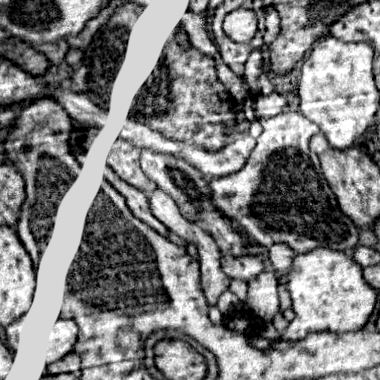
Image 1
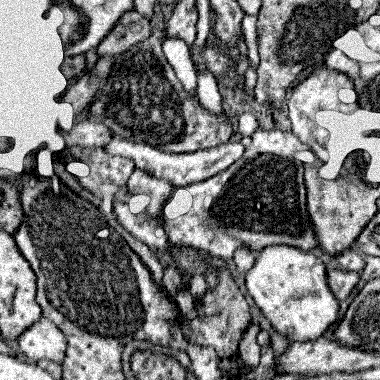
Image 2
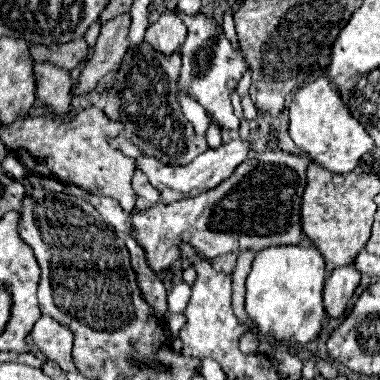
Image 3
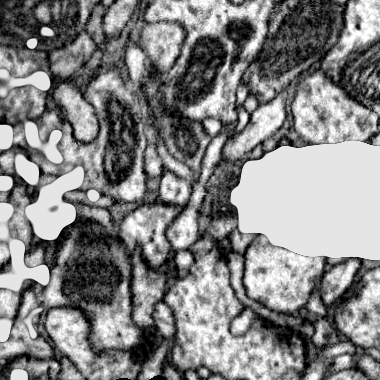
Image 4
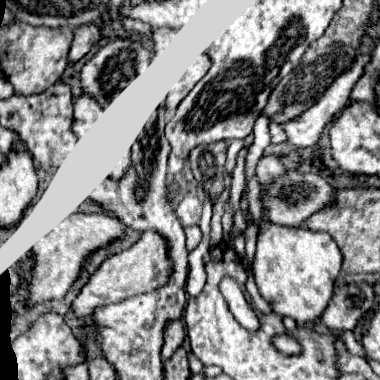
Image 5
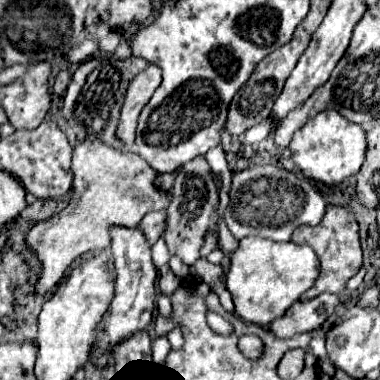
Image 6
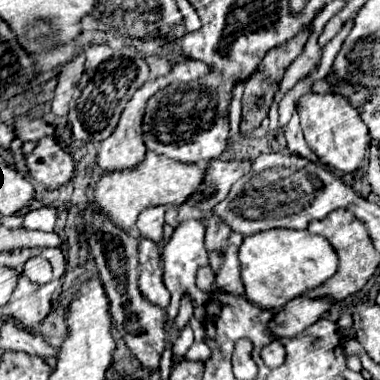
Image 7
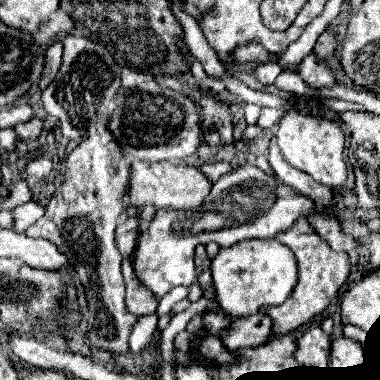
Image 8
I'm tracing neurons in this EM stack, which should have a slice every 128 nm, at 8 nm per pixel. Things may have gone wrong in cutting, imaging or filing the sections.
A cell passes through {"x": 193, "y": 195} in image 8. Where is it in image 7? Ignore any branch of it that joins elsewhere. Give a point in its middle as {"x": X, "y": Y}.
{"x": 160, "y": 182}

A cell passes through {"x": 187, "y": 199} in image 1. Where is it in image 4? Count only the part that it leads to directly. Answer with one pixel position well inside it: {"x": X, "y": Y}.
{"x": 154, "y": 166}

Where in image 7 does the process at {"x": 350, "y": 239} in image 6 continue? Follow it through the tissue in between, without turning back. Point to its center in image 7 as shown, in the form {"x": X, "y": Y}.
{"x": 359, "y": 260}

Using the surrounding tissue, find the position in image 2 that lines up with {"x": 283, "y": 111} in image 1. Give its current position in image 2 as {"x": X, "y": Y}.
{"x": 272, "y": 120}

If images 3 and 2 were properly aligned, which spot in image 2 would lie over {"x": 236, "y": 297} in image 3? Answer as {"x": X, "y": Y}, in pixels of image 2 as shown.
{"x": 234, "y": 289}

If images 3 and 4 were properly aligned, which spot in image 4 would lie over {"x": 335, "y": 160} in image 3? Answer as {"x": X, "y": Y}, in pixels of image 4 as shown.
{"x": 335, "y": 138}

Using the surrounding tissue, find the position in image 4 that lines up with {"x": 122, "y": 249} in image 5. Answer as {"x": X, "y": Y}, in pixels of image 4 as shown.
{"x": 93, "y": 240}

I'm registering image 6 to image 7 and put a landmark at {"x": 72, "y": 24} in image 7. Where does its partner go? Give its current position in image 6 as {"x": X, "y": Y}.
{"x": 64, "y": 24}

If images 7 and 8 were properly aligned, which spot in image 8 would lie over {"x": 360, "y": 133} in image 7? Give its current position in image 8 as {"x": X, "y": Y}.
{"x": 343, "y": 146}

